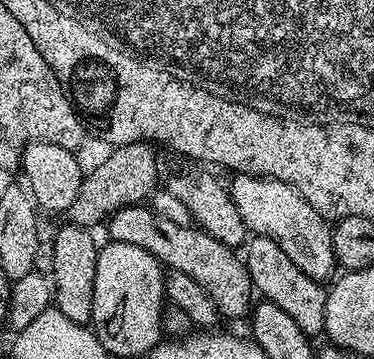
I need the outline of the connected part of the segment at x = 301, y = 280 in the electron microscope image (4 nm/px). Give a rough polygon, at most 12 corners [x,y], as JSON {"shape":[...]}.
{"shape":[[263,235],[245,244],[255,292],[311,337],[326,330],[327,288]]}

